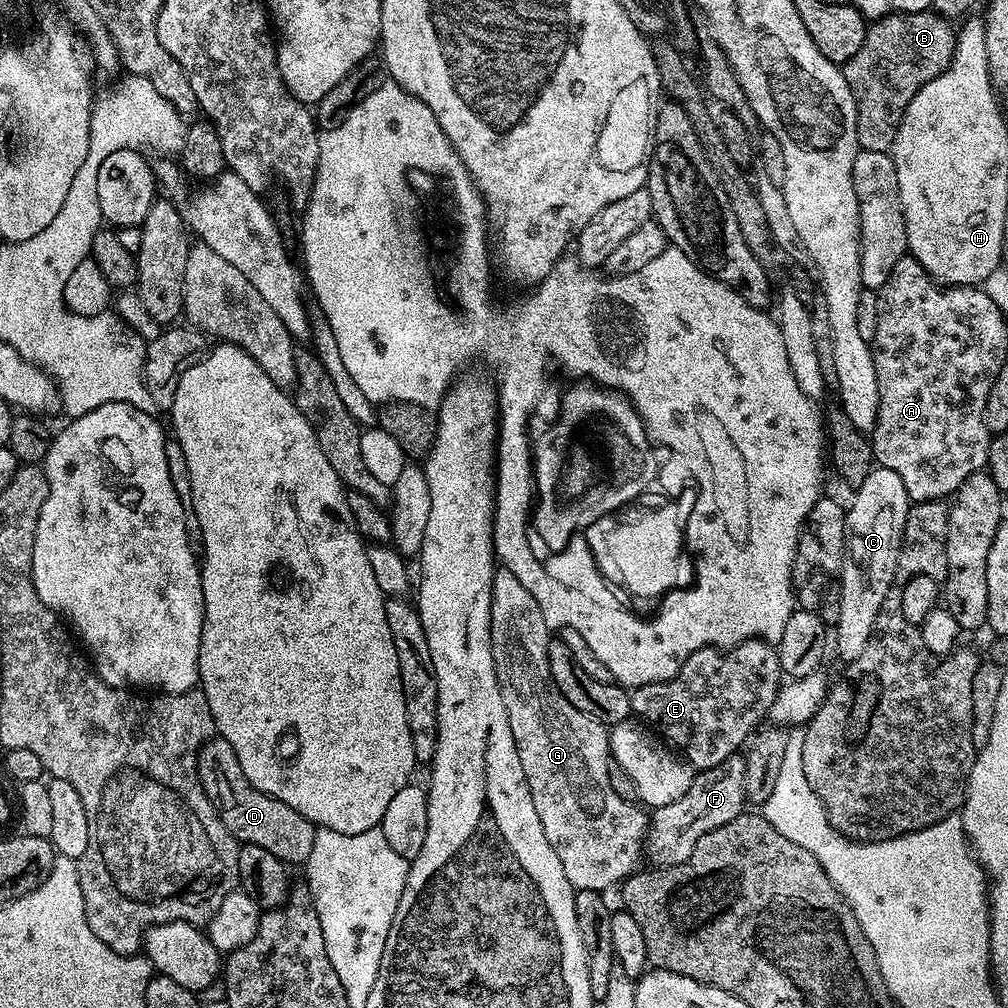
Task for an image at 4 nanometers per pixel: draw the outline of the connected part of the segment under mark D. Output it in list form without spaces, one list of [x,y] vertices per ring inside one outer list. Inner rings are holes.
[[[219,734],[207,740],[198,753],[198,772],[204,793],[208,795],[208,801],[215,806],[226,830],[230,830],[230,834],[237,842],[262,846],[262,850],[270,850],[270,854],[274,854],[276,860],[288,866],[291,864],[303,865],[307,862],[310,858],[310,850],[314,846],[317,825],[312,824],[302,814],[298,814],[298,810],[286,806],[286,802],[278,802],[278,798],[258,790],[258,786],[254,786],[250,782],[250,778],[246,778],[246,774],[242,774],[242,766],[238,763],[238,754],[234,754],[234,746],[230,746],[230,742],[226,742]]]

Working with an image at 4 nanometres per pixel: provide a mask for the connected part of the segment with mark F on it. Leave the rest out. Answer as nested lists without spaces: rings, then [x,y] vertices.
[[[743,755],[731,756],[718,762],[718,766],[697,771],[693,784],[682,798],[662,805],[651,813],[648,835],[642,849],[646,860],[652,863],[649,865],[661,869],[686,862],[686,858],[694,854],[698,838],[702,838],[702,834],[710,834],[710,830],[718,830],[718,826],[726,826],[726,822],[734,822],[734,818],[745,811],[747,799],[748,767]]]

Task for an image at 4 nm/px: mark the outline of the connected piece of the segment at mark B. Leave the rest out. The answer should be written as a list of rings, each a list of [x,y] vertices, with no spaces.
[[[935,10],[927,12],[891,12],[888,16],[881,16],[865,31],[864,41],[862,42],[862,50],[851,53],[847,57],[848,61],[843,61],[842,71],[846,82],[850,86],[850,94],[854,94],[854,102],[856,103],[856,125],[858,126],[858,142],[861,149],[866,152],[887,152],[891,153],[894,146],[894,138],[898,134],[898,126],[902,122],[902,118],[906,114],[906,106],[910,106],[910,102],[914,98],[914,94],[918,94],[918,90],[922,90],[922,86],[926,86],[926,82],[930,82],[936,76],[939,76],[945,68],[950,66],[950,62],[954,58],[954,50],[956,49],[957,29],[951,28],[949,21],[941,16]]]

